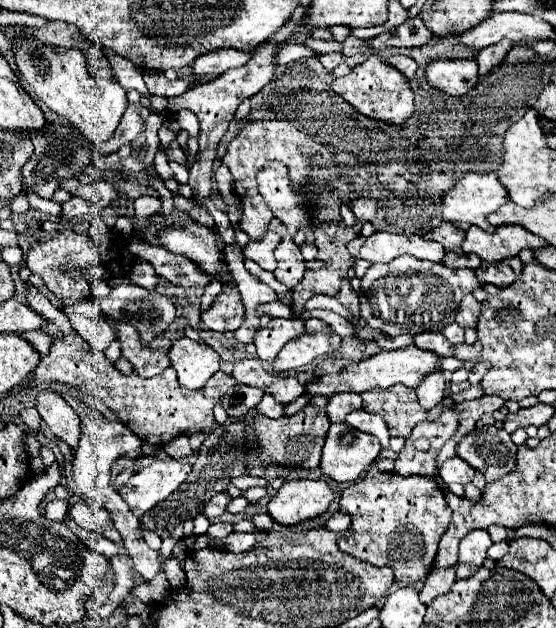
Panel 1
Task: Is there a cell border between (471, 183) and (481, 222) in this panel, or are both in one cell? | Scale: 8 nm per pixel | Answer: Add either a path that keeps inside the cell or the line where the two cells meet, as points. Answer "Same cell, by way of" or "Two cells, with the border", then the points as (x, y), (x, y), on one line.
Same cell, by way of (477, 203)

